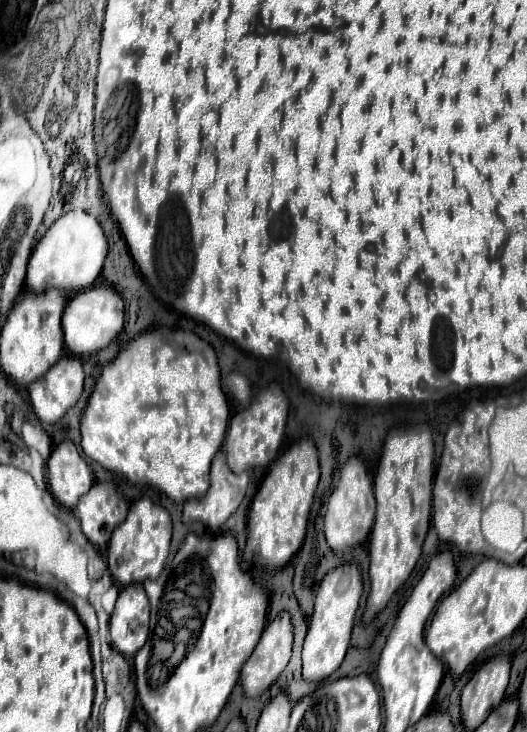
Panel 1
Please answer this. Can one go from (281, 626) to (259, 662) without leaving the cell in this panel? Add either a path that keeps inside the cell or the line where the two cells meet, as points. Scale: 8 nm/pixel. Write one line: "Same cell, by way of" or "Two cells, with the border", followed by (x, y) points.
Same cell, by way of (270, 645)

